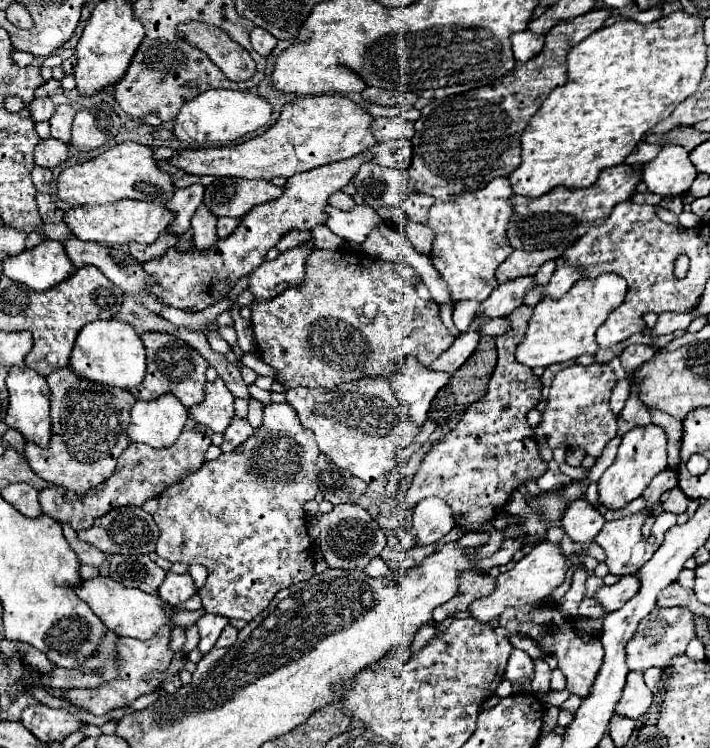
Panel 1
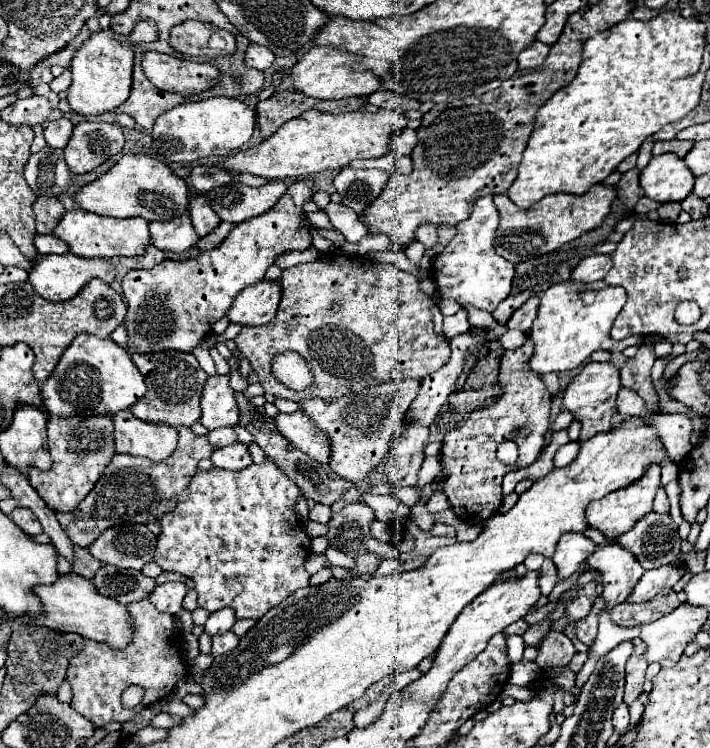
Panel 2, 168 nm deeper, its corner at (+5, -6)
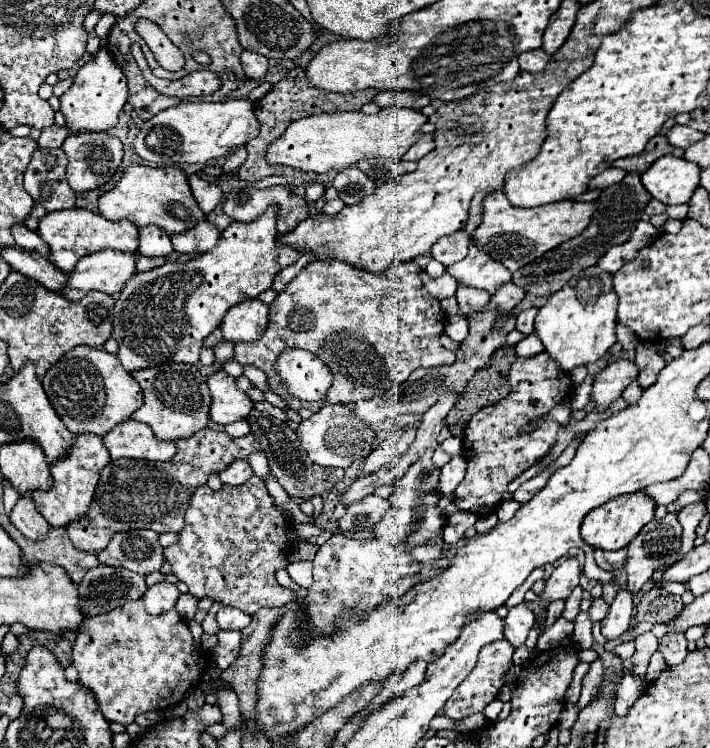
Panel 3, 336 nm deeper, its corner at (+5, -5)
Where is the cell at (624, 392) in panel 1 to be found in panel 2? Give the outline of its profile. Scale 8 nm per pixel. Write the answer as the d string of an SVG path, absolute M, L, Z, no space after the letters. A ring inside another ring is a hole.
M620 388L616 408L618 408L618 414L622 414L622 416L644 416L646 414L644 400L628 388Z

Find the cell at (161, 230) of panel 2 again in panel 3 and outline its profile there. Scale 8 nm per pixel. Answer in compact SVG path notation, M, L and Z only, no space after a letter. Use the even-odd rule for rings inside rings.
M142 227L138 229L138 239L140 245L136 249L138 255L144 257L166 257L168 253L172 253L172 243L166 231L160 231L158 227Z

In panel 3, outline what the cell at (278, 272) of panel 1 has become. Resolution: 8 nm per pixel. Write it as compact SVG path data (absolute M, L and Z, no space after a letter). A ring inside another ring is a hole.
M248 299L230 309L220 325L222 335L230 343L248 343L262 337L268 325L268 307L258 299Z

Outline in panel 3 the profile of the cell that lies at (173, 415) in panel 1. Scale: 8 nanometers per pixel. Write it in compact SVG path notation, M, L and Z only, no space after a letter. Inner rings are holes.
M134 419L116 425L104 437L104 445L112 459L128 457L144 461L170 461L176 455L176 443L160 443L148 425Z

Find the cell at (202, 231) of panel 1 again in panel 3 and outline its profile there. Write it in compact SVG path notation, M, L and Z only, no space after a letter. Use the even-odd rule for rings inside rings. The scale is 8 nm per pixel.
M196 173L190 175L188 181L190 181L190 187L192 187L192 191L194 191L194 197L196 197L200 209L202 209L206 215L210 215L210 211L224 201L224 193L222 193L222 189L220 189L218 185L214 185L214 183L202 179L202 177L196 175Z

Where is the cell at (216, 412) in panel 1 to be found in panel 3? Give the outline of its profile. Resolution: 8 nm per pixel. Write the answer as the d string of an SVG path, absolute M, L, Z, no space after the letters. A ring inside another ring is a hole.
M216 371L208 375L208 387L212 393L210 417L216 423L228 425L228 423L240 421L254 407L252 399L236 387L236 379L230 377L226 371Z

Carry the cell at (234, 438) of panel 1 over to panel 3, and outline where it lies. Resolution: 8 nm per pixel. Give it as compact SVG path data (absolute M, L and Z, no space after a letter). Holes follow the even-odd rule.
M240 461L240 463L232 463L232 467L224 469L224 471L220 473L220 479L222 479L222 483L226 483L226 485L230 485L230 487L240 487L240 485L244 485L252 475L254 475L254 473L252 473L252 467L248 465L248 461Z

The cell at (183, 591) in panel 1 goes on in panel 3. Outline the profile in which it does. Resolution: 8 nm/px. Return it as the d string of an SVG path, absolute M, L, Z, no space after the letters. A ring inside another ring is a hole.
M160 581L154 587L146 589L146 595L142 597L142 601L144 601L148 613L160 615L160 613L164 613L176 605L178 595L180 595L180 591L176 585L168 583L168 581Z

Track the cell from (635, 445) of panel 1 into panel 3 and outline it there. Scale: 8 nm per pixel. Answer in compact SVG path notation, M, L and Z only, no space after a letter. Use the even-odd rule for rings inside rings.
M640 491L636 495L624 495L624 499L612 499L612 503L604 503L604 507L598 507L592 511L592 515L584 517L580 535L584 537L586 545L602 551L624 549L640 533L640 529L654 519L654 509L654 501Z

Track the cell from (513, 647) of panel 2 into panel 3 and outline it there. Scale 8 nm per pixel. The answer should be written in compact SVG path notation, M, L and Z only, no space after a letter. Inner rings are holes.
M524 603L512 607L508 617L506 617L506 621L504 621L504 635L506 635L506 639L514 647L522 647L526 637L528 637L528 631L534 625L534 621L536 621L534 611L530 607L526 607Z

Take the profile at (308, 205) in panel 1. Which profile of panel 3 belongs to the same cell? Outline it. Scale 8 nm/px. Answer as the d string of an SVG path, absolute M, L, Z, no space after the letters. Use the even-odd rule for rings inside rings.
M272 207L256 221L252 223L230 223L218 239L218 245L202 253L200 257L188 261L188 263L166 263L162 267L150 269L146 273L136 273L122 289L122 295L116 295L114 305L114 329L112 337L118 341L118 359L122 367L132 373L146 367L156 367L160 363L190 363L196 365L200 361L200 347L202 341L220 327L224 315L230 307L258 297L262 291L272 287L274 277L284 267L298 261L296 251L292 247L276 247L276 211Z

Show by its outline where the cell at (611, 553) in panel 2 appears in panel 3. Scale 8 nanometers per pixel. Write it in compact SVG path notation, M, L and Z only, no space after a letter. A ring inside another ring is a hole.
M620 589L616 599L610 605L608 617L602 619L602 635L606 637L606 641L618 639L628 629L630 617L632 617L632 609L634 609L632 595L626 589Z

